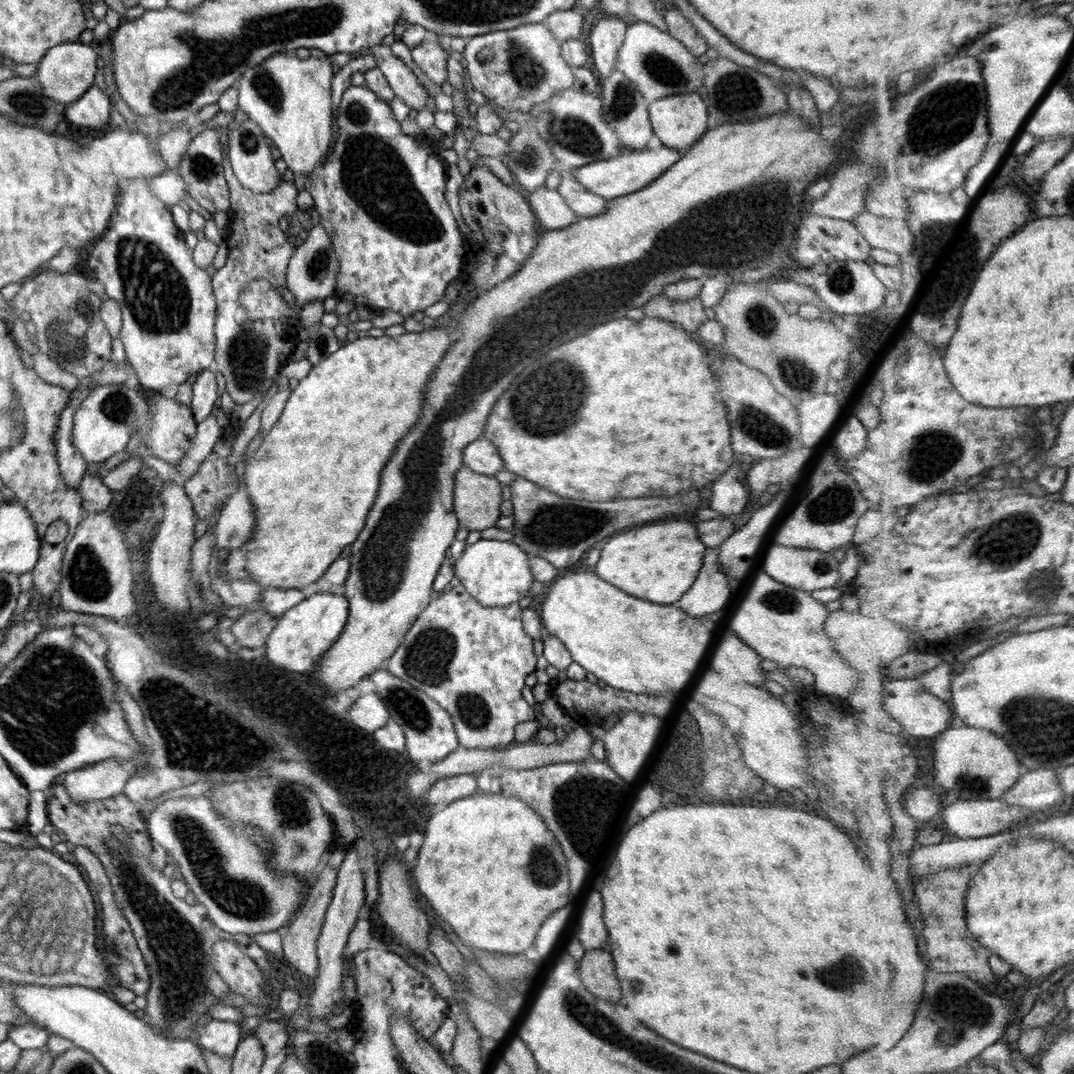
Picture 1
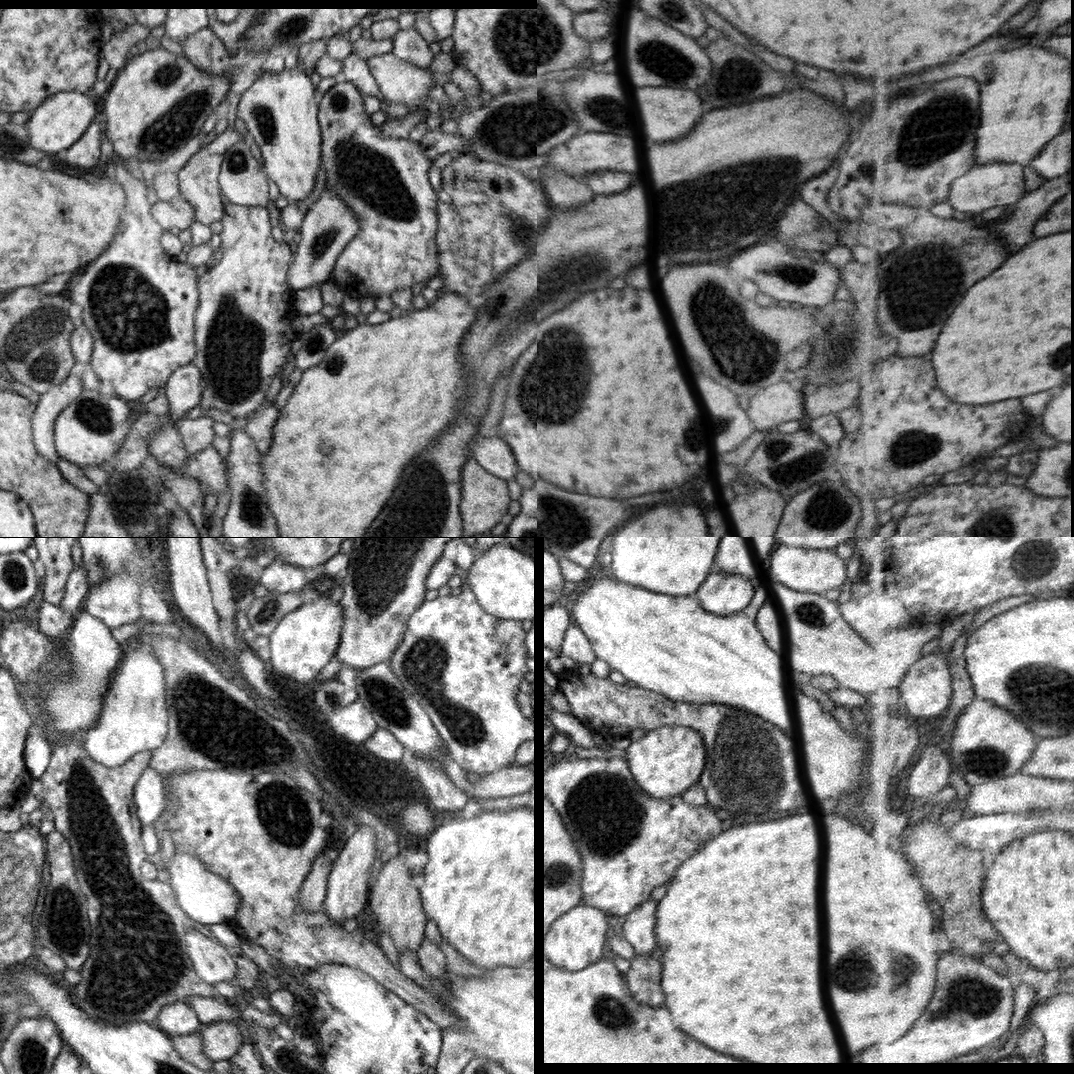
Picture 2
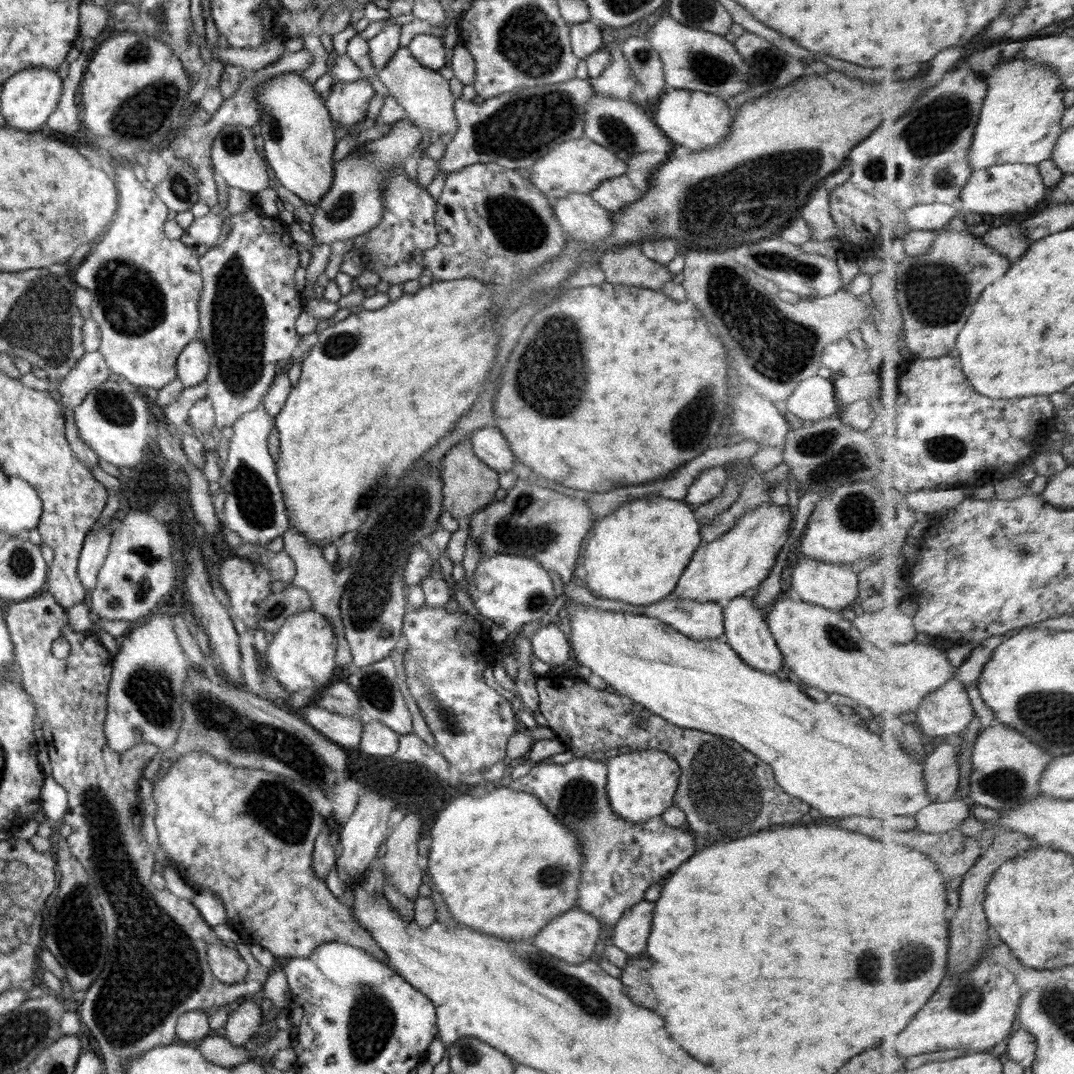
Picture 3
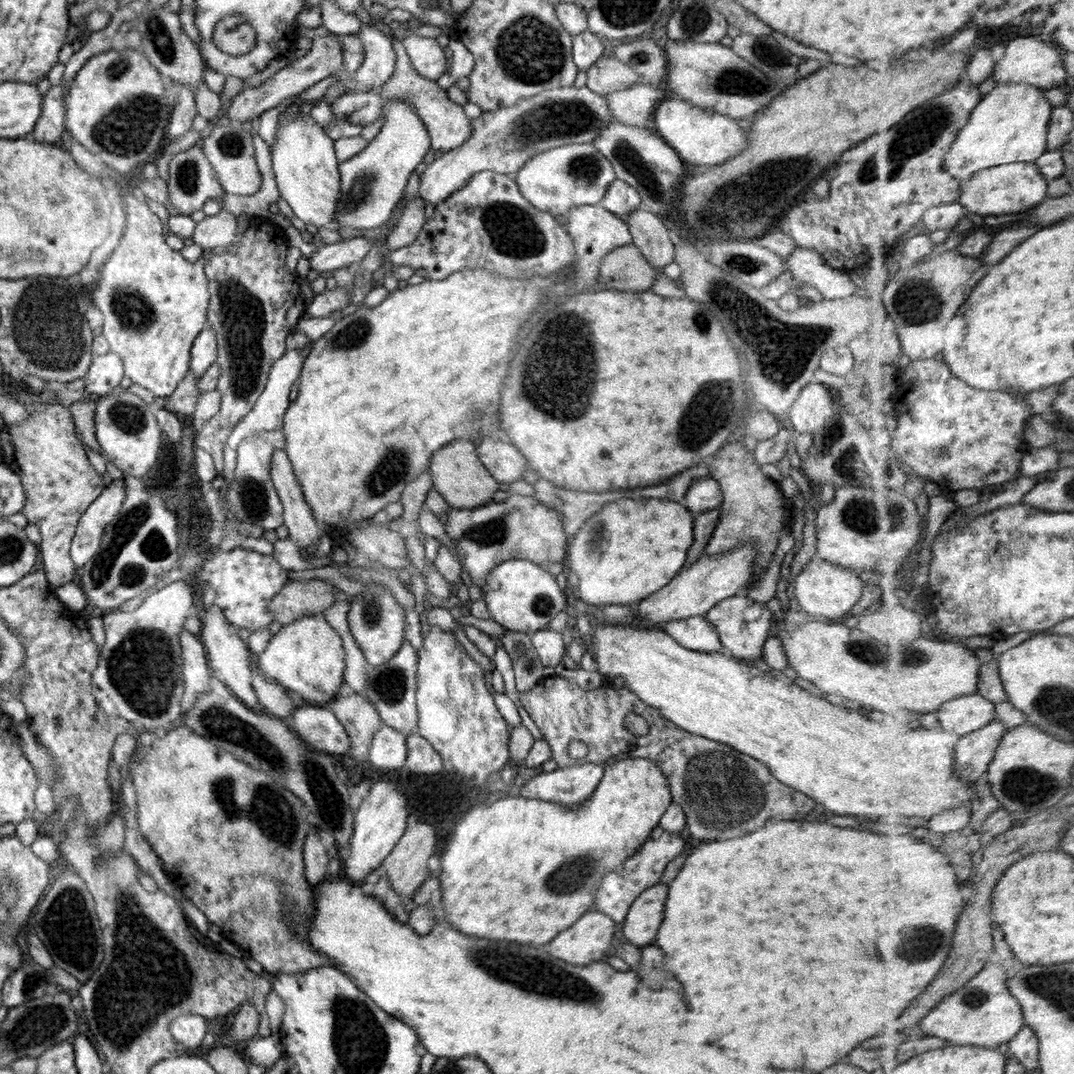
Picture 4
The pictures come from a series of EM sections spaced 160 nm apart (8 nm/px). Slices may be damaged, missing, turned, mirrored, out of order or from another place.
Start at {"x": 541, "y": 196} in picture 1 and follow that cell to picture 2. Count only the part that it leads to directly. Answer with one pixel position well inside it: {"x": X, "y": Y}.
{"x": 563, "y": 191}

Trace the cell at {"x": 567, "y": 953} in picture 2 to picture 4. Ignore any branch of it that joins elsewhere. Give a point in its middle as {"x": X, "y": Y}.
{"x": 588, "y": 940}

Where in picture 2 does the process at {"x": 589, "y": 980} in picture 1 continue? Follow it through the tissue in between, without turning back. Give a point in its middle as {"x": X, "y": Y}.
{"x": 643, "y": 977}

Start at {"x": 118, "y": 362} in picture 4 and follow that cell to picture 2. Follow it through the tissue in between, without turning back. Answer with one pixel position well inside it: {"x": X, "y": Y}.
{"x": 52, "y": 403}

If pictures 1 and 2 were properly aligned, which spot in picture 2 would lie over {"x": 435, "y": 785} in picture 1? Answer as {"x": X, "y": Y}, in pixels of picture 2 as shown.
{"x": 428, "y": 806}

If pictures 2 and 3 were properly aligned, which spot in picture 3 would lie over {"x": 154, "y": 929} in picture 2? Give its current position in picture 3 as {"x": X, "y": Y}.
{"x": 166, "y": 938}

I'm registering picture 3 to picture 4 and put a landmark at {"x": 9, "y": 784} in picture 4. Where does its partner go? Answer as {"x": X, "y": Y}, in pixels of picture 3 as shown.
{"x": 26, "y": 797}

